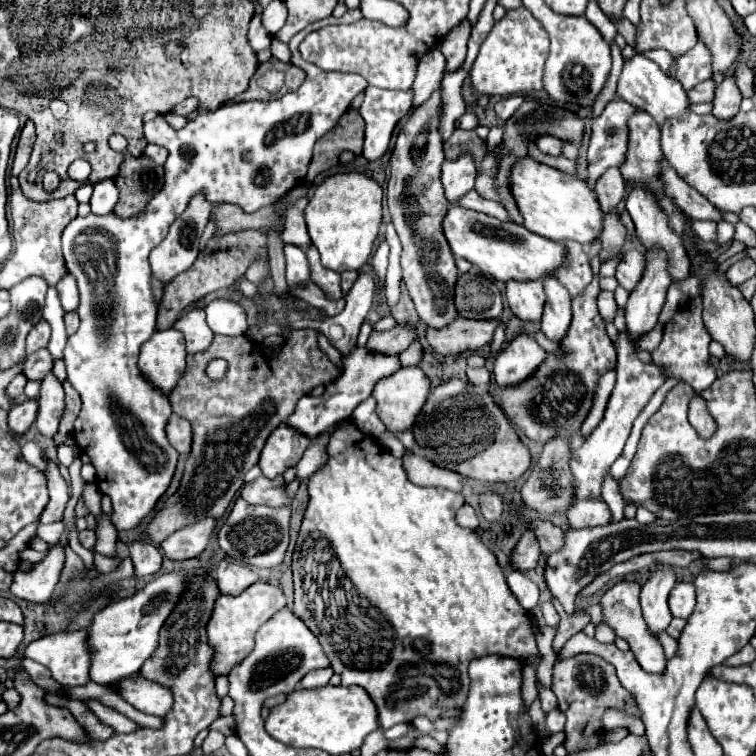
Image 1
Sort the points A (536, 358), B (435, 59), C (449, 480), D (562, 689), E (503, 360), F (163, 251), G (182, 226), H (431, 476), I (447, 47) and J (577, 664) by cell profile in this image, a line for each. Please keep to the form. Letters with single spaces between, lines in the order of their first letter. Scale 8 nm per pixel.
A E
B
C H
D J
F G
I

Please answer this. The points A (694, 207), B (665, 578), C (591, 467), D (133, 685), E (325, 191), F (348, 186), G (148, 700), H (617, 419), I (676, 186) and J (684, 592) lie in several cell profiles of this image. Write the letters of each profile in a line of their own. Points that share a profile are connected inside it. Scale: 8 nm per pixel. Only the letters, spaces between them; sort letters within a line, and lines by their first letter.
A I
B
C H
D G
E F
J

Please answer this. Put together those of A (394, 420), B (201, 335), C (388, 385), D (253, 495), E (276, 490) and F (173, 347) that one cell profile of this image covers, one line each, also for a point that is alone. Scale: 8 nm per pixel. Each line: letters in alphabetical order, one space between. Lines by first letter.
A C
B
D E
F

